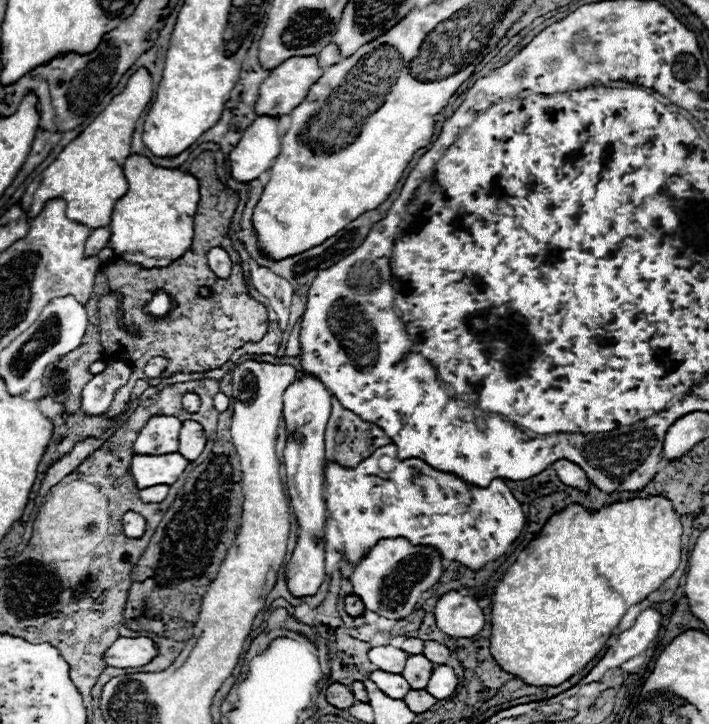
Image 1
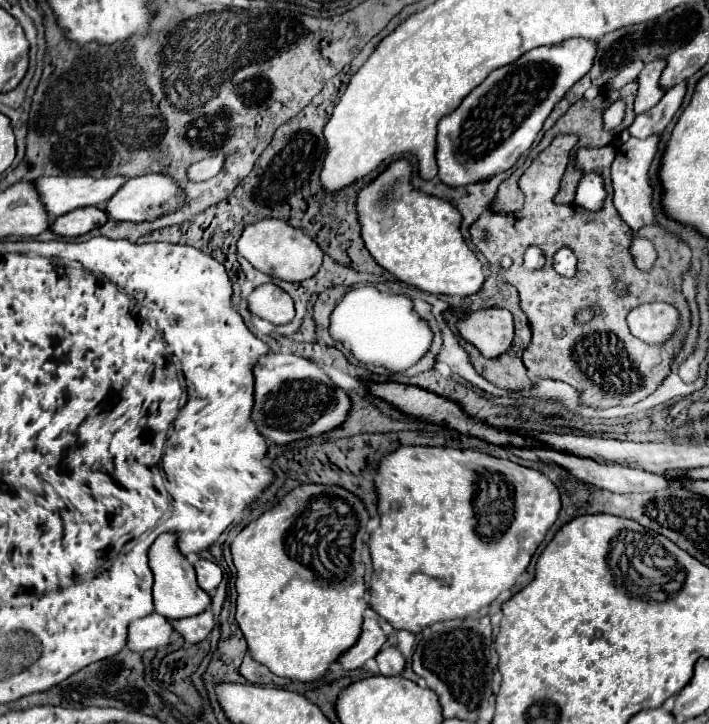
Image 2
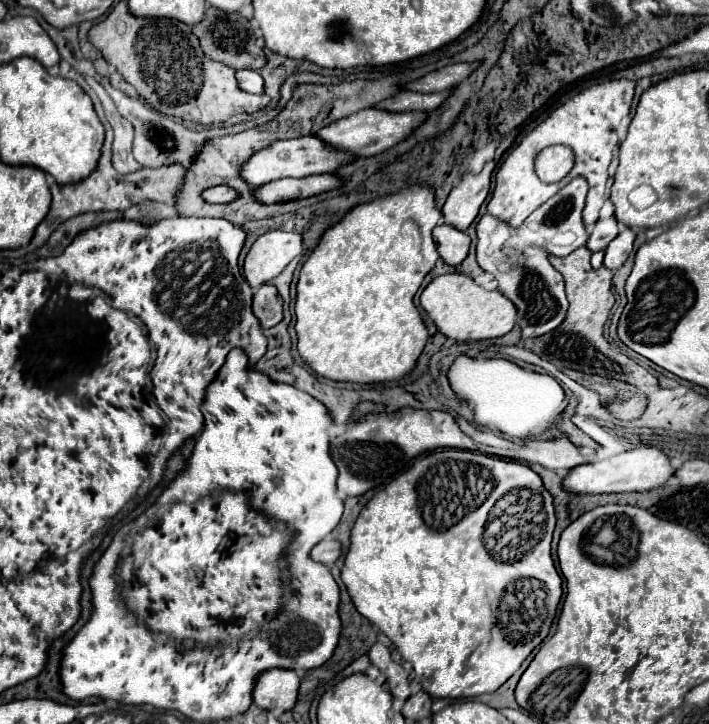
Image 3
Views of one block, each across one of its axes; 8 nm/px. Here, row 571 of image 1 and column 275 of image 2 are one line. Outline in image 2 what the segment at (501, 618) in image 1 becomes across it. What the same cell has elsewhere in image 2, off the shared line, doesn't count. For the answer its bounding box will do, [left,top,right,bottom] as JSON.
[230,484,368,682]

